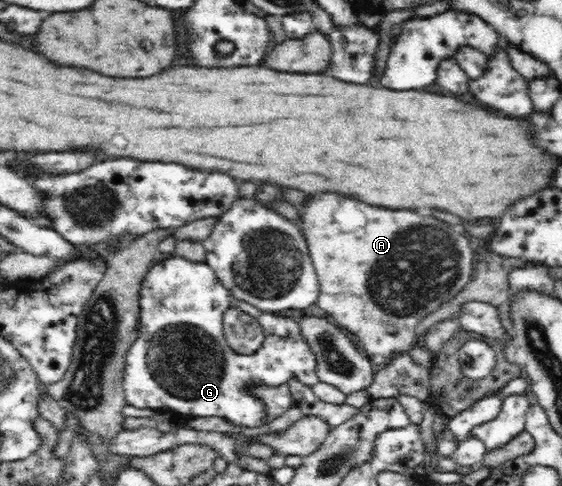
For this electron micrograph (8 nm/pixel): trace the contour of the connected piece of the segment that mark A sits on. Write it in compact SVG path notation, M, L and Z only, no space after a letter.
M324 193L304 203L300 221L320 281L316 305L354 337L376 368L390 364L394 355L412 350L418 343L415 330L420 321L458 295L473 275L474 252L468 239L456 233L454 225L448 229L444 221L434 217L422 217L406 209L388 211L338 193Z

